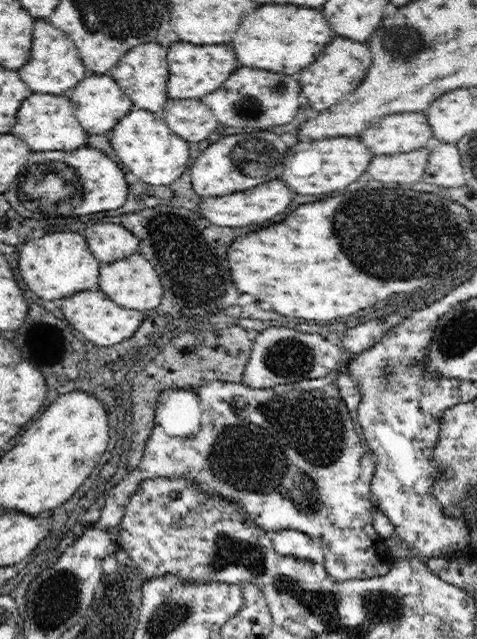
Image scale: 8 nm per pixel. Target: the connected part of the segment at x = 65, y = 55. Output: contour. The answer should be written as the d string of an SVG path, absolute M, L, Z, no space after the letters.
M35 19L33 40L30 62L26 62L26 66L18 70L20 78L28 84L30 90L44 92L44 94L64 94L66 90L74 88L86 76L84 72L88 70L84 70L74 42L64 34L64 31L54 28L50 21Z

